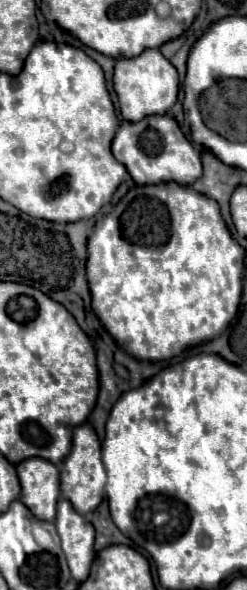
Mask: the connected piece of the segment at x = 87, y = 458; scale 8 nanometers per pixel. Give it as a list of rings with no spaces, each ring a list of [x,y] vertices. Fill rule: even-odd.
[[[90,424],[76,426],[72,450],[70,450],[70,454],[66,456],[66,460],[60,466],[60,490],[62,496],[72,502],[72,506],[74,506],[74,510],[78,510],[78,514],[92,512],[102,502],[102,498],[108,501],[106,480],[108,480],[108,474],[106,474],[104,462],[100,458],[100,440],[98,440],[94,428]]]

